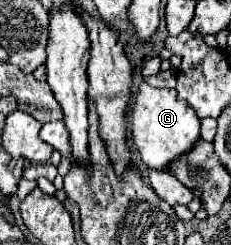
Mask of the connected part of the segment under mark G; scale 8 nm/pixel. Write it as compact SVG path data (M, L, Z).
M141 84L137 92L137 102L133 104L133 116L131 116L131 132L133 140L141 152L141 160L147 168L159 170L159 172L169 172L171 162L175 158L181 158L183 154L189 154L191 146L199 142L201 134L201 120L191 110L191 106L183 100L177 98L175 90L169 88L153 88L149 84Z

